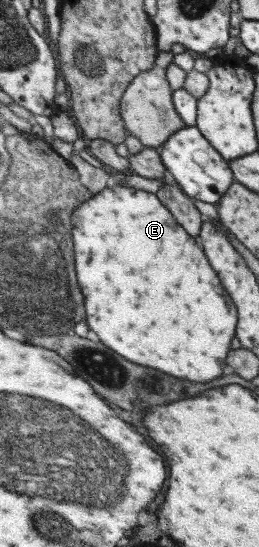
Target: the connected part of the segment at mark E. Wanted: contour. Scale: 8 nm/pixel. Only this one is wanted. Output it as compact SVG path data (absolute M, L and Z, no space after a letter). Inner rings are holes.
M128 186L107 187L70 213L78 287L84 295L86 323L102 345L130 363L158 369L166 375L206 383L220 377L224 357L234 337L236 311L208 265L203 249L188 236L156 195Z

